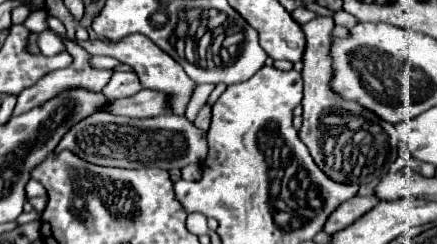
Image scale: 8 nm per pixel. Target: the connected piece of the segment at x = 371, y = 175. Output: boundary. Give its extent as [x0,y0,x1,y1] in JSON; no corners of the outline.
[299,16,397,184]

